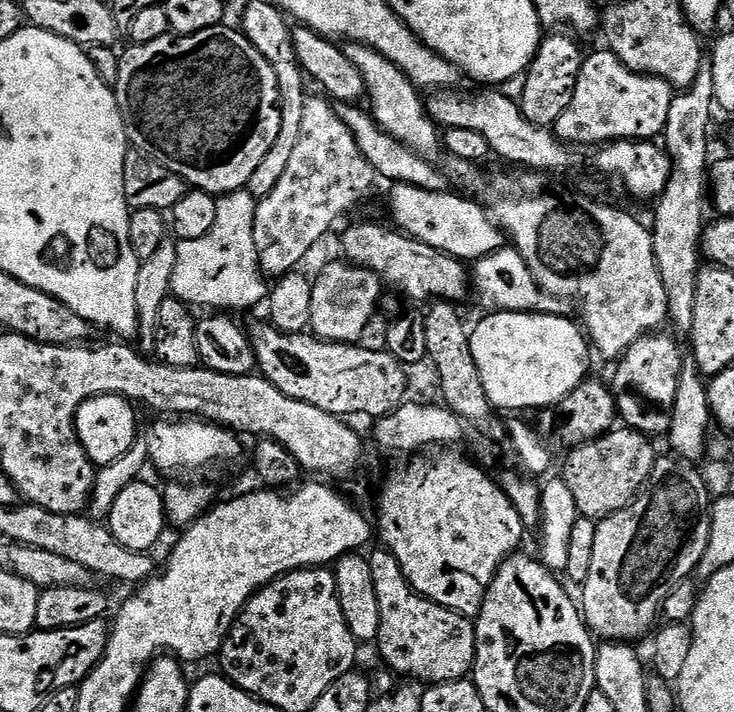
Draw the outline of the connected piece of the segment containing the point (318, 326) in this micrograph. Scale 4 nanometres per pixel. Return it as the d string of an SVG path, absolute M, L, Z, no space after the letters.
M339 262L340 264L328 264L320 272L320 277L315 277L310 294L310 328L315 335L337 342L356 342L361 338L364 327L372 320L372 307L380 300L380 288L382 281L370 270L359 268L356 264Z

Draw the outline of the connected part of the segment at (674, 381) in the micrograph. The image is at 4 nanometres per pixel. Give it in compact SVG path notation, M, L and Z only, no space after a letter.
M664 330L650 332L647 336L638 338L624 351L615 365L616 377L610 380L610 387L617 397L623 398L629 388L644 399L637 402L636 408L619 409L619 419L627 427L649 438L663 437L667 433L672 421L672 403L678 394L685 359L686 352L680 349L679 342L674 337L667 336Z

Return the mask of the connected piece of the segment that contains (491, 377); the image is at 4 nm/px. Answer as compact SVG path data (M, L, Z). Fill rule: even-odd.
M494 312L485 317L485 320L477 322L476 328L474 324L468 341L474 366L478 366L478 374L482 374L482 386L486 386L486 394L493 409L513 408L514 411L520 412L523 408L559 405L560 401L583 384L589 375L589 341L581 325L571 324L568 316L549 316L542 312Z

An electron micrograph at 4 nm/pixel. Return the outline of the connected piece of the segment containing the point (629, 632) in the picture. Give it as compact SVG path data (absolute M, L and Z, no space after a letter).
M657 455L650 478L634 500L622 510L605 516L596 525L590 578L586 578L582 585L582 615L585 624L601 641L636 642L639 636L646 635L648 631L651 633L652 623L656 616L658 620L661 615L668 595L695 573L702 554L706 554L706 546L710 542L713 501L713 497L708 496L708 484L693 461L667 455Z

